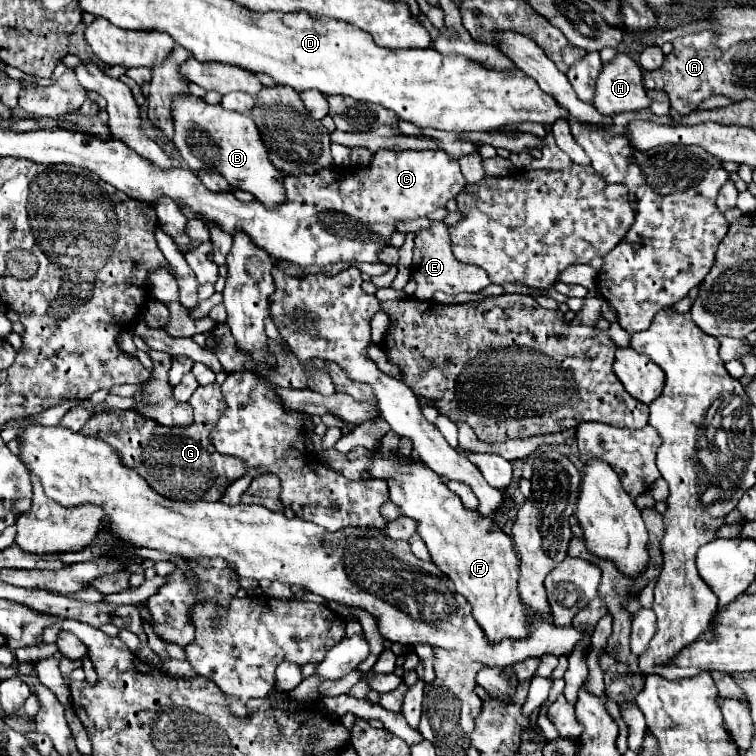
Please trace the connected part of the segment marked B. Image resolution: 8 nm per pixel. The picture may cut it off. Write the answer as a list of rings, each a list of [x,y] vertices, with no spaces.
[[[190,93],[176,95],[172,103],[174,145],[192,171],[214,169],[232,189],[242,189],[254,195],[266,209],[278,209],[286,201],[284,175],[270,163],[266,145],[258,135],[258,127],[250,117],[236,111],[226,111],[222,105],[206,105]]]

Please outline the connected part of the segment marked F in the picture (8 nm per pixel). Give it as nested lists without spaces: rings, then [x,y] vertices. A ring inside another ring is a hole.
[[[374,451],[372,473],[374,477],[384,477],[388,481],[390,501],[400,505],[406,517],[418,521],[418,533],[424,539],[432,561],[450,577],[456,591],[470,601],[474,619],[482,627],[486,641],[496,645],[502,639],[526,639],[530,635],[530,617],[518,593],[520,561],[512,547],[512,539],[478,511],[464,509],[460,497],[422,463],[400,465],[398,459],[386,463]]]

